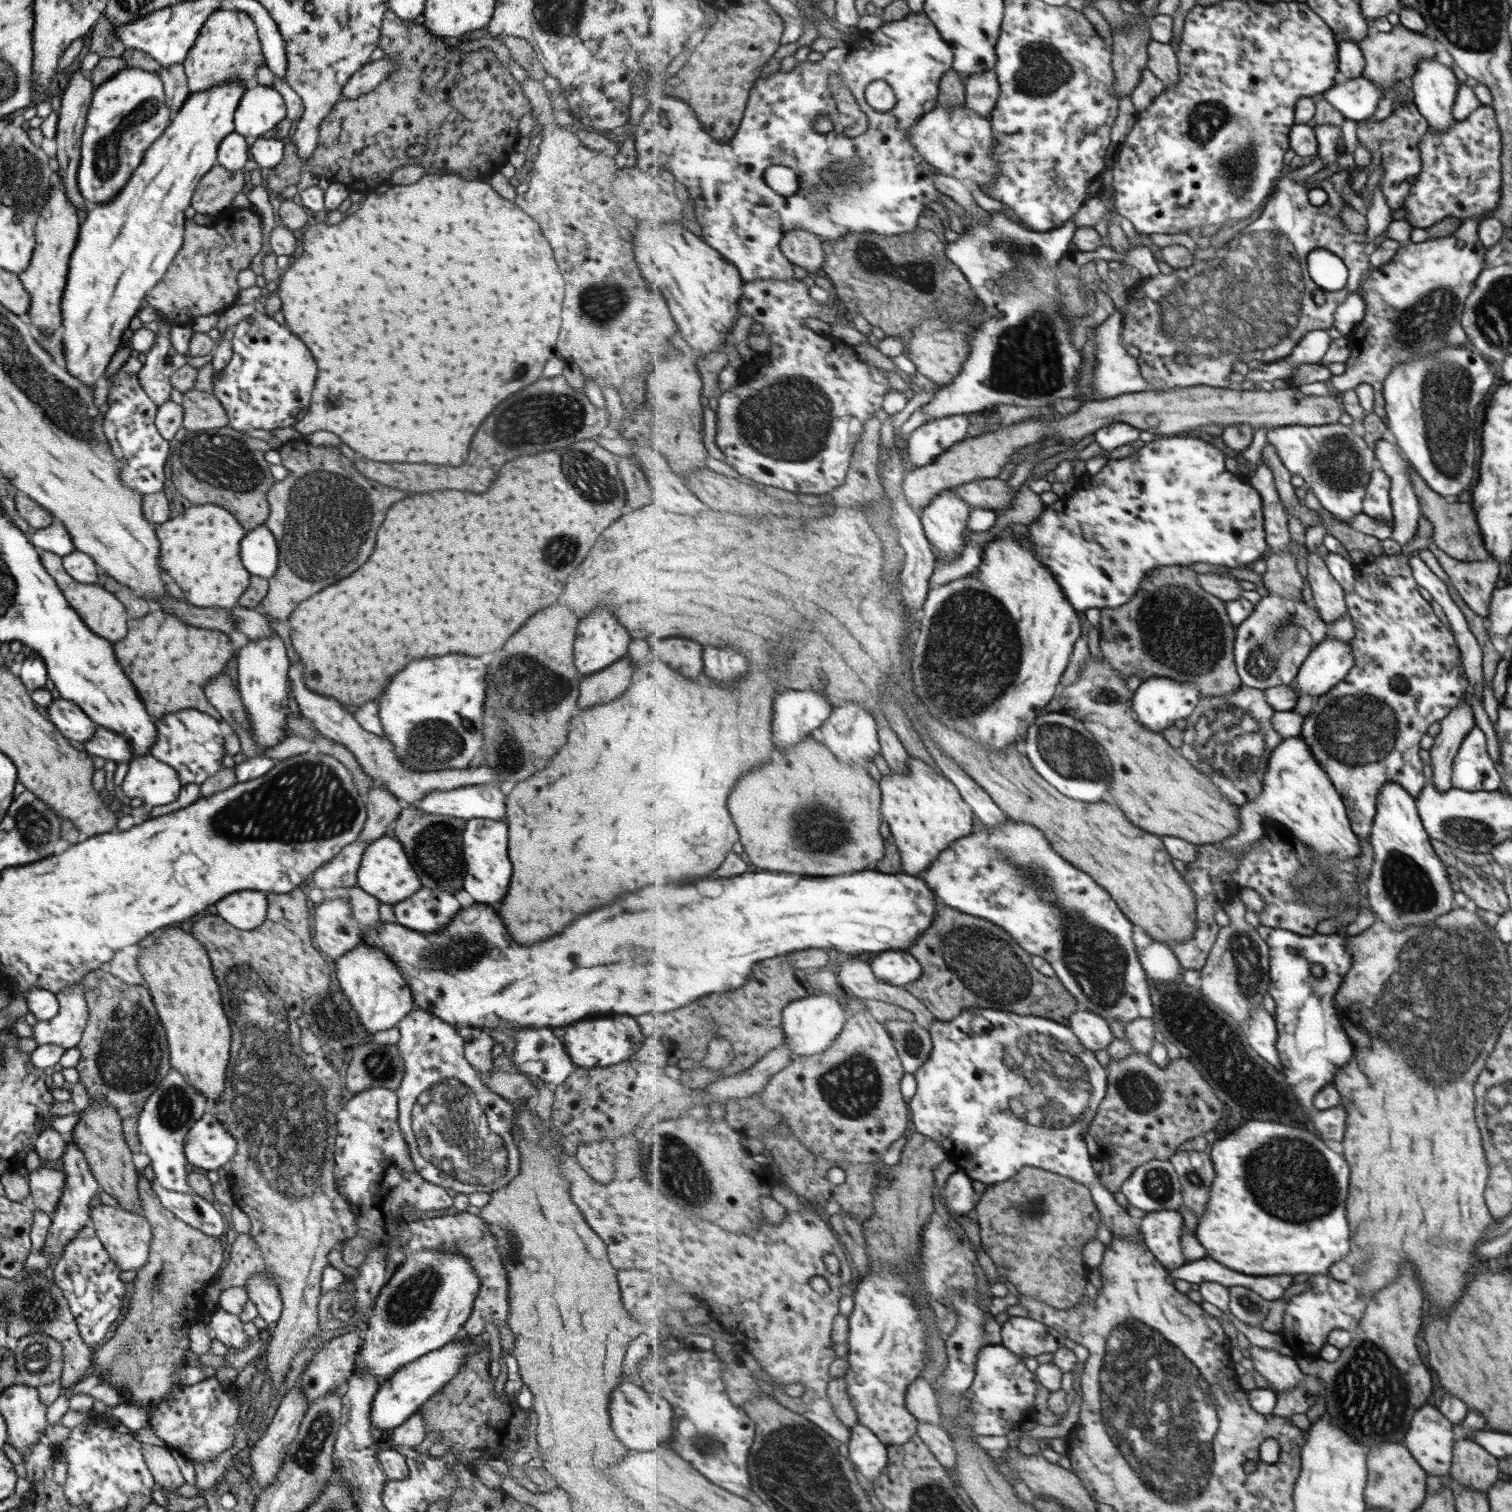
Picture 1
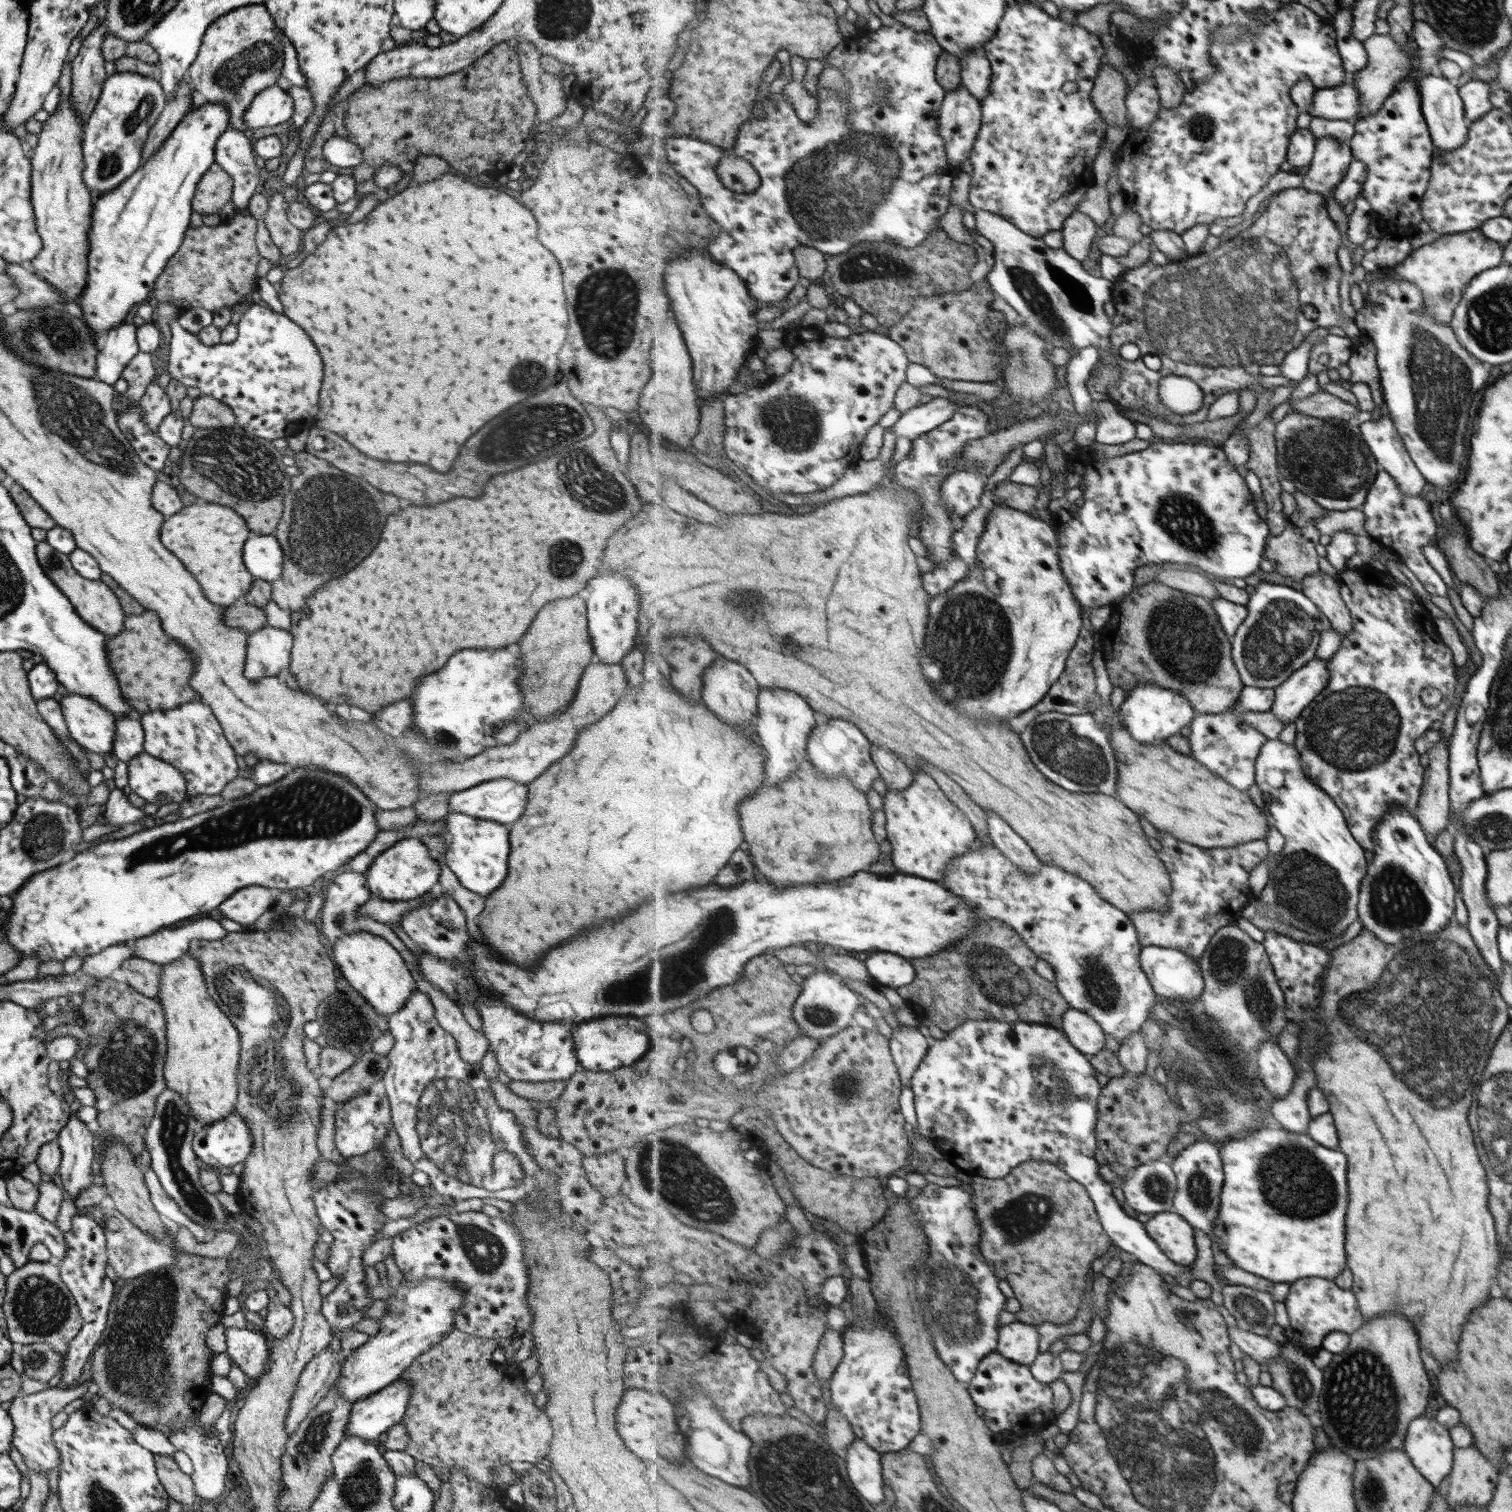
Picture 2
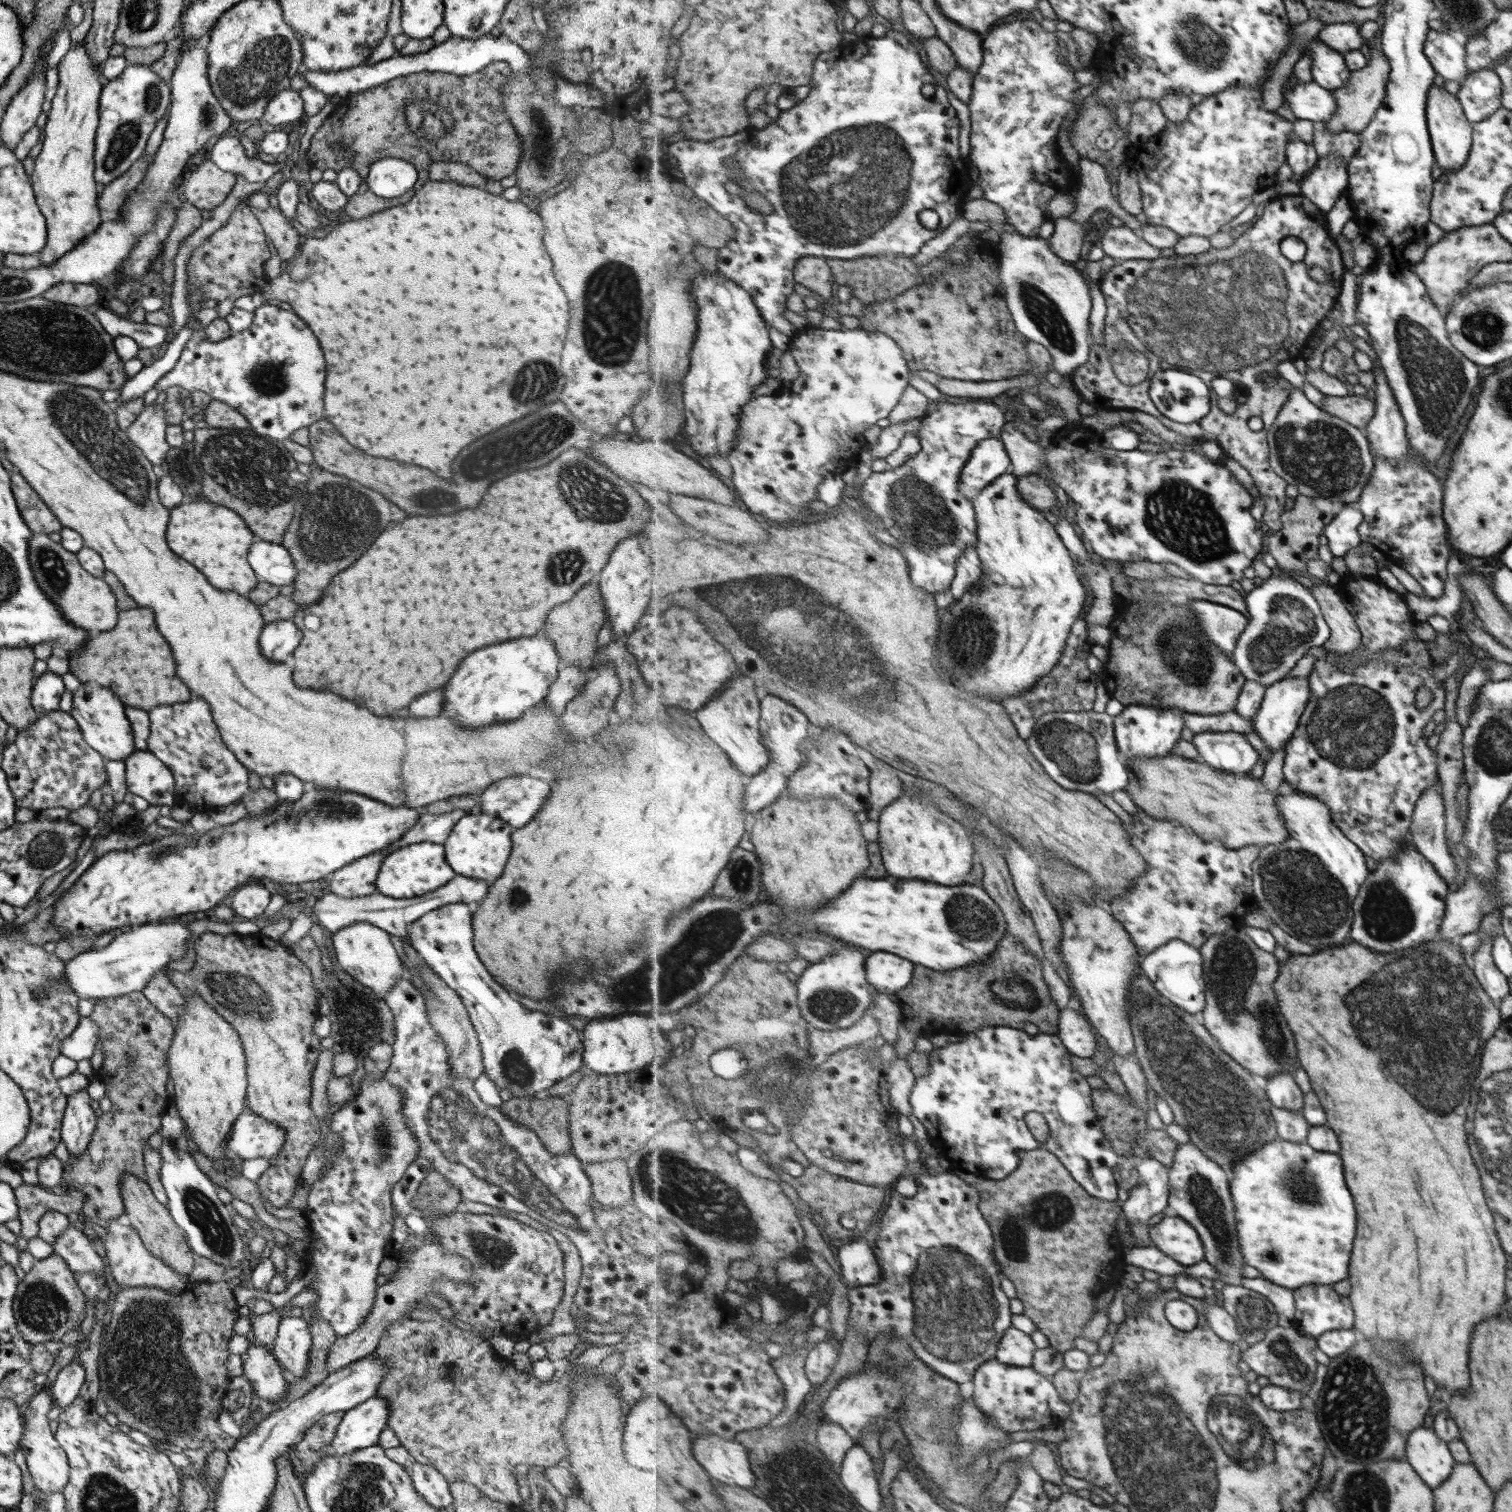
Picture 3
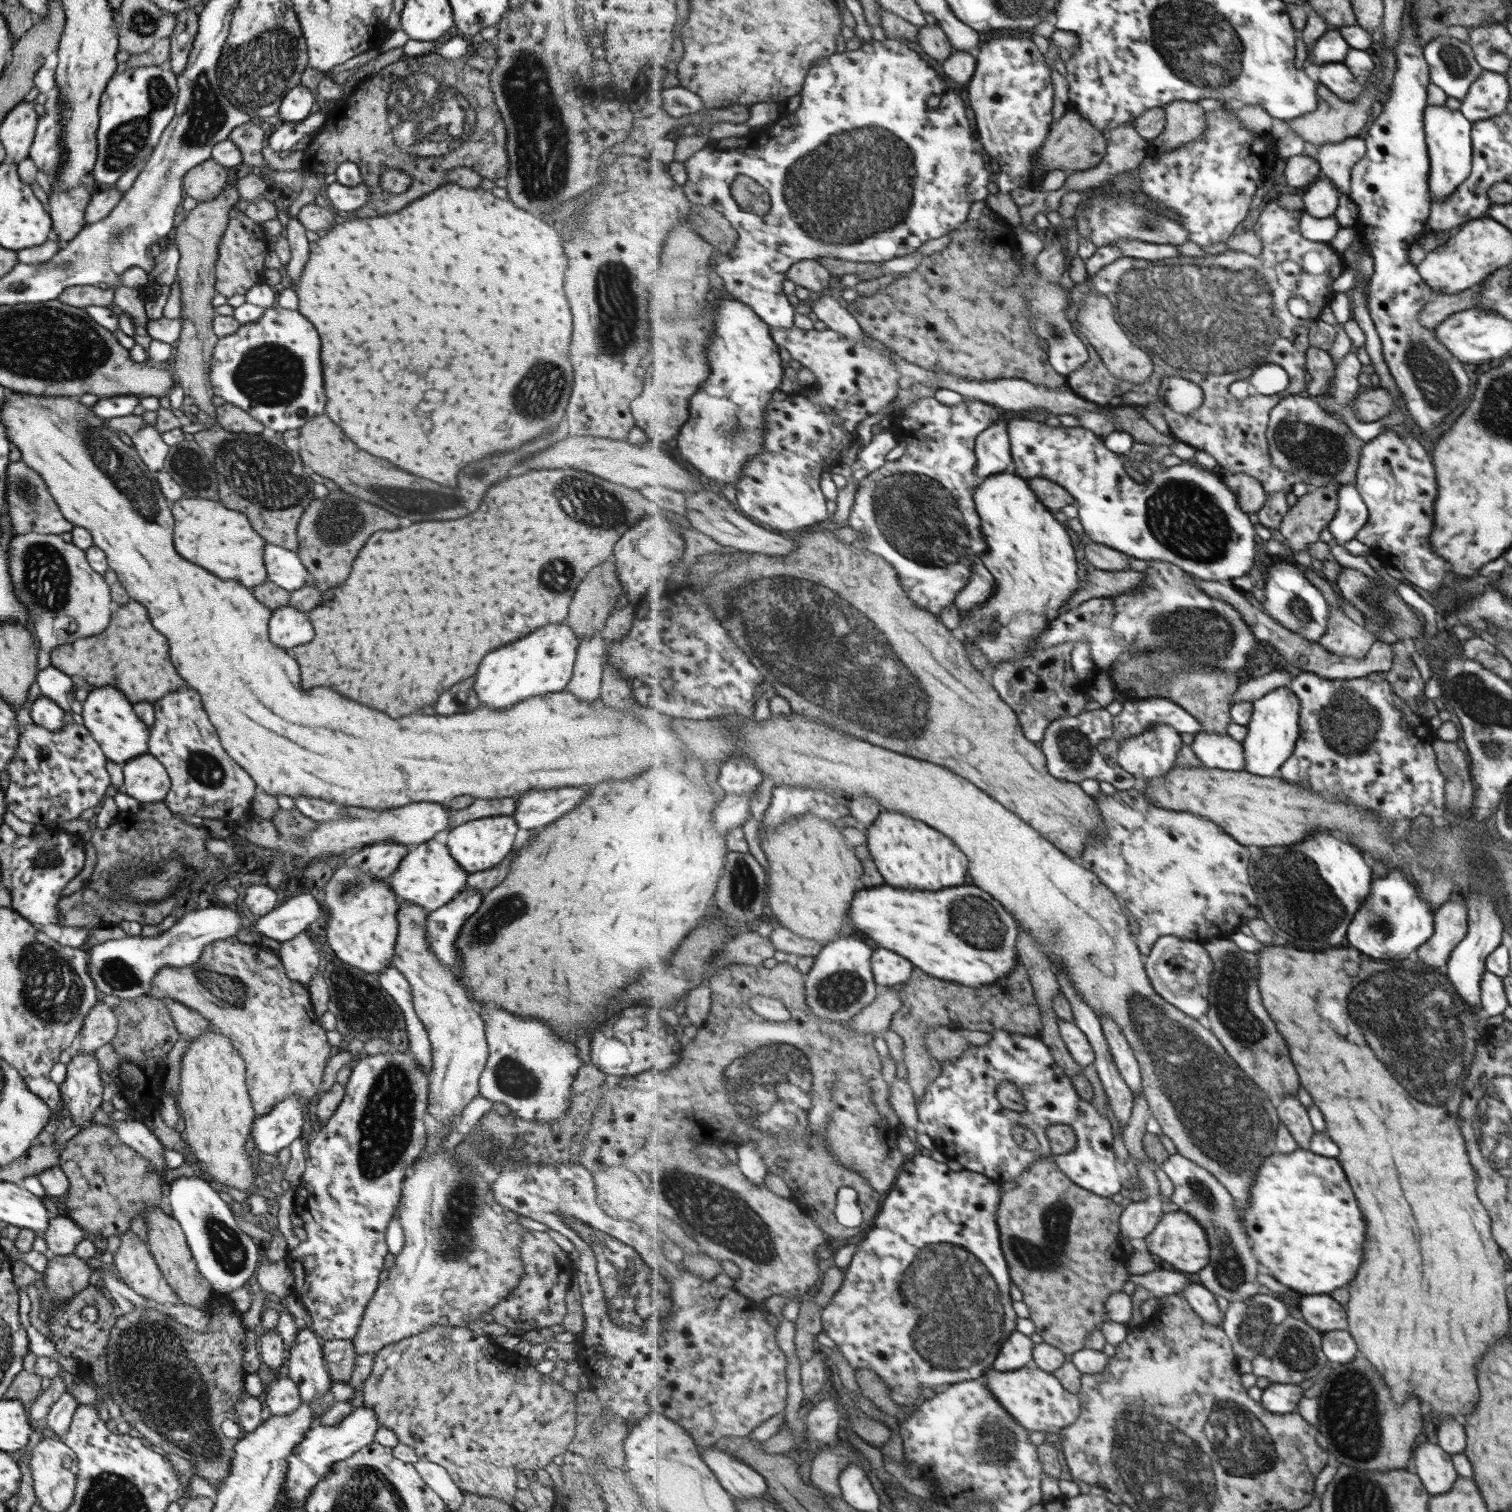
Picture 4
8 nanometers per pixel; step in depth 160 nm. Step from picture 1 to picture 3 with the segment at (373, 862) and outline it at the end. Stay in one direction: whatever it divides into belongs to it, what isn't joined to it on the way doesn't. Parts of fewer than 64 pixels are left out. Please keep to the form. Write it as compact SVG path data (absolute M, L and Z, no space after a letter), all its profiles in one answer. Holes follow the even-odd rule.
M419 842L409 844L392 851L384 857L382 866L378 871L376 887L382 893L393 899L409 899L436 892L444 887L456 874L446 862L443 844L433 842Z

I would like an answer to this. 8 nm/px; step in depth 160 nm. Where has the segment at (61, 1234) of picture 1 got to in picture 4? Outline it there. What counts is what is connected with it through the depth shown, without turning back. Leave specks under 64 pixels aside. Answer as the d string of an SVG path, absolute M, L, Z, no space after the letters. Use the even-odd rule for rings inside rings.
M74 1053L64 1081L60 1084L61 1100L68 1107L73 1124L88 1128L93 1114L101 1108L103 1082L93 1054Z

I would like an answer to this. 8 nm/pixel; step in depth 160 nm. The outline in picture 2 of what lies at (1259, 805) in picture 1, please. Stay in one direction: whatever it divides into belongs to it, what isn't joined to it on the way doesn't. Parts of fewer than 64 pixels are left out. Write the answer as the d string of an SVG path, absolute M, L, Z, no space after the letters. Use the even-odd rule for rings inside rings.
M1269 739L1258 758L1257 784L1266 797L1276 827L1286 838L1286 847L1270 862L1270 877L1264 892L1257 899L1258 906L1268 903L1283 916L1284 922L1309 932L1313 937L1322 932L1341 935L1359 916L1359 892L1362 890L1362 878L1367 876L1366 866L1369 865L1364 858L1364 850L1348 830L1348 824L1332 797L1319 788L1304 770L1296 745Z

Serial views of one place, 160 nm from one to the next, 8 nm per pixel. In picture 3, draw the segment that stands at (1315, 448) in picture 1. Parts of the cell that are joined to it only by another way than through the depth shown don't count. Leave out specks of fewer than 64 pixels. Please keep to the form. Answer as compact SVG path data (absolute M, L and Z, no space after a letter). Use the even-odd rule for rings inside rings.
M1293 387L1291 397L1269 432L1269 441L1274 470L1296 485L1301 494L1314 498L1336 500L1354 492L1356 500L1358 490L1366 486L1374 468L1369 440L1362 430L1317 408L1300 388Z

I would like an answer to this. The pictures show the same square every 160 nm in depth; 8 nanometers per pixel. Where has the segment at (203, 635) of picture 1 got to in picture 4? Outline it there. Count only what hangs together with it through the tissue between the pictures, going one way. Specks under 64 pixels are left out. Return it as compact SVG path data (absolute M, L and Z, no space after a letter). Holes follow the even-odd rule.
M134 601L124 606L115 606L113 612L110 626L102 634L79 638L70 644L60 645L52 651L51 664L68 676L82 676L87 681L86 684L92 684L95 687L116 687L128 697L132 704L142 701L155 703L164 698L168 692L174 692L180 686L184 686L184 680L176 674L176 668L170 662L168 640L160 632L156 632L156 628L150 624L146 607Z

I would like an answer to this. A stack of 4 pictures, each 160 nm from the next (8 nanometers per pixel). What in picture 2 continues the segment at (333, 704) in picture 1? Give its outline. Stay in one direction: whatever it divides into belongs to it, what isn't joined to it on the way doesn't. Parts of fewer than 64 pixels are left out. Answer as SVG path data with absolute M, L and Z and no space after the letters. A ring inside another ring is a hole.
M594 660L585 668L573 701L560 714L530 724L525 731L520 732L513 744L496 745L464 761L448 761L446 764L422 767L420 791L426 796L444 792L460 793L482 782L497 779L512 779L524 785L532 783L550 764L570 752L578 731L594 724L616 706L628 686L627 676L620 663L604 664Z

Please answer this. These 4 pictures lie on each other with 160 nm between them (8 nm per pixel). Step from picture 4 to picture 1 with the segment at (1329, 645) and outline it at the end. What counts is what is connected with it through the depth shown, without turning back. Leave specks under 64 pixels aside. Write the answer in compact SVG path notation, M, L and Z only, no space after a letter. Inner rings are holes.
M1316 554L1308 558L1308 579L1313 590L1317 610L1326 622L1342 619L1348 612L1342 585L1331 575L1327 563Z

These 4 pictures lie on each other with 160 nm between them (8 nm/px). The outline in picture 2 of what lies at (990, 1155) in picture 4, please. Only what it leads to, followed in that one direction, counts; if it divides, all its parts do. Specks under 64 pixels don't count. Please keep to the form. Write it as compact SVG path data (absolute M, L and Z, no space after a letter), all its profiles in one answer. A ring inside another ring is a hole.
M967 1019L948 1037L932 1040L931 1050L915 1074L912 1087L919 1132L934 1140L950 1162L972 1177L982 1175L1003 1179L1016 1167L1032 1160L1047 1160L1060 1165L1084 1184L1096 1200L1104 1229L1116 1246L1159 1272L1182 1276L1189 1268L1171 1260L1149 1234L1147 1224L1126 1213L1119 1196L1116 1196L1115 1187L1100 1174L1101 1164L1094 1157L1096 1150L1100 1149L1097 1127L1103 1095L1098 1072L1092 1057L1076 1048L1066 1031L1022 1021Z

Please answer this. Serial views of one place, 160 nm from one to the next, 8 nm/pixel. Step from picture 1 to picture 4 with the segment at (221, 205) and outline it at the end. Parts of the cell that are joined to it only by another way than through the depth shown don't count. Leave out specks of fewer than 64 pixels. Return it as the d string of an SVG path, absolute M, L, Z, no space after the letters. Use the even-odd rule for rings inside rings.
M210 158L186 173L183 192L185 196L196 199L198 203L210 202L223 191L233 177L233 171L220 166Z

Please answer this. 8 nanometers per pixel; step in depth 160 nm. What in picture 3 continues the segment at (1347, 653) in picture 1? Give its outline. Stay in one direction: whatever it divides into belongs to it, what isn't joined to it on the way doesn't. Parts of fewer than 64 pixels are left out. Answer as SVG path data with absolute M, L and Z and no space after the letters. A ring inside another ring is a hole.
M1288 676L1283 681L1267 687L1267 695L1258 715L1254 720L1258 733L1268 744L1268 752L1274 755L1282 746L1287 750L1288 744L1295 738L1295 732L1300 728L1304 713L1312 698L1312 683L1310 677Z

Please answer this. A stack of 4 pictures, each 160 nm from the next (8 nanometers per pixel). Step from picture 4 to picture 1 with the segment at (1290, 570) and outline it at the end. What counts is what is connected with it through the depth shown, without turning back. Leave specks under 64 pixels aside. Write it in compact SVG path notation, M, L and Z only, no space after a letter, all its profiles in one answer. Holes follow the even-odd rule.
M1279 593L1261 599L1254 614L1239 627L1236 656L1244 686L1267 690L1292 685L1303 664L1320 643L1326 639L1326 621L1302 598L1280 596Z

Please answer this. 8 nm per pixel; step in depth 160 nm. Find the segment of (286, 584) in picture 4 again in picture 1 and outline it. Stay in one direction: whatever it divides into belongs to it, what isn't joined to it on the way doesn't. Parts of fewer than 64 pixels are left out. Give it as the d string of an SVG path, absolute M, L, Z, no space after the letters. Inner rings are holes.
M265 524L246 531L240 543L239 555L251 575L264 579L274 576L279 561L278 545Z

